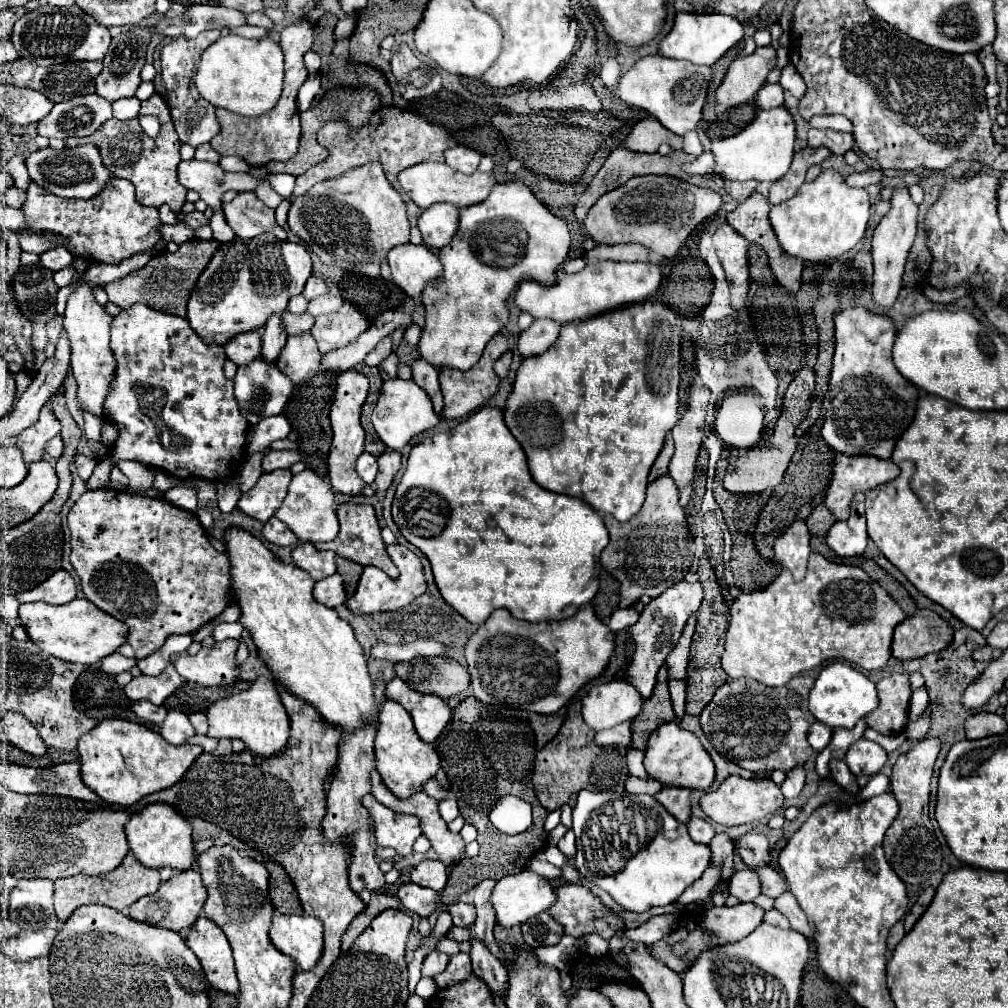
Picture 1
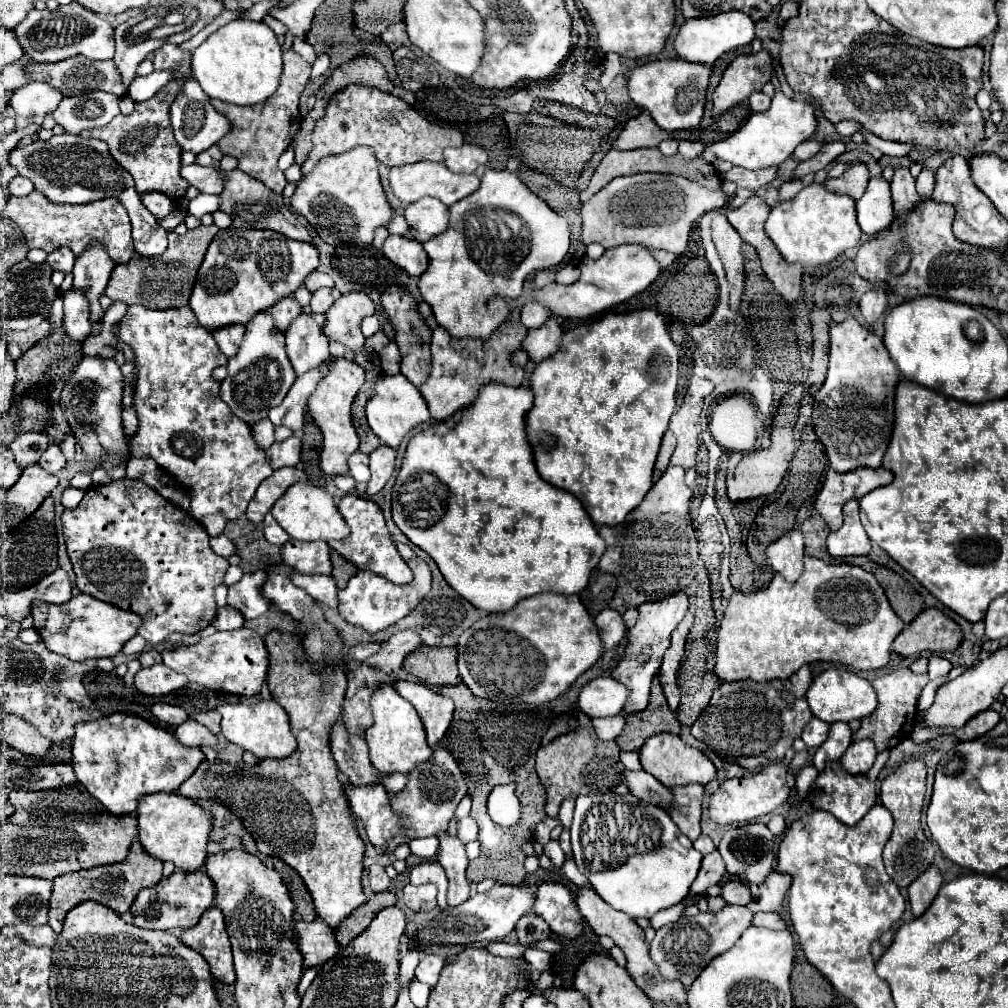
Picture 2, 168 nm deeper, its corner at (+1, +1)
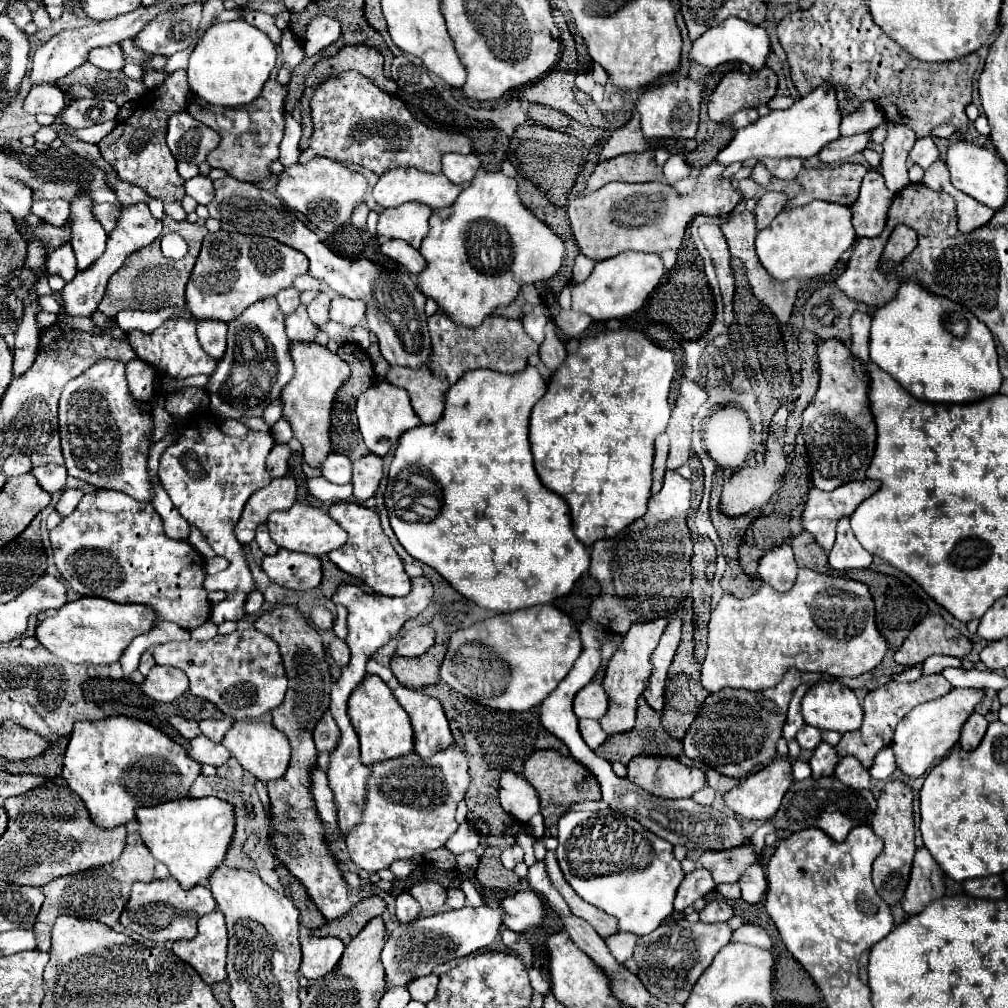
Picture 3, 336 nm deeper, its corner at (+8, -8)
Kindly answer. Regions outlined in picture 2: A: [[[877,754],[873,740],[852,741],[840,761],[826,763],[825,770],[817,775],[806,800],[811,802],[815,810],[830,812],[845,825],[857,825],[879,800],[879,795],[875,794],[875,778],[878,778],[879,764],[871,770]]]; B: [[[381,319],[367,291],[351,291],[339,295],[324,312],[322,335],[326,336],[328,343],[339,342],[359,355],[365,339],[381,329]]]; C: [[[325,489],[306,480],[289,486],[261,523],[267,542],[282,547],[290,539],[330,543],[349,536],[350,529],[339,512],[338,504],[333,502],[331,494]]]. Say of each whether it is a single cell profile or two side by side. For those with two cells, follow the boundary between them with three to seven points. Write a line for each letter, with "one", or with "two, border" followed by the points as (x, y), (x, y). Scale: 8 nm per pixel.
A: two, border (840, 761), (851, 773), (858, 774), (870, 771)
B: two, border (376, 314), (368, 315), (361, 322), (361, 332), (365, 338)
C: two, border (270, 512), (279, 525), (290, 538)

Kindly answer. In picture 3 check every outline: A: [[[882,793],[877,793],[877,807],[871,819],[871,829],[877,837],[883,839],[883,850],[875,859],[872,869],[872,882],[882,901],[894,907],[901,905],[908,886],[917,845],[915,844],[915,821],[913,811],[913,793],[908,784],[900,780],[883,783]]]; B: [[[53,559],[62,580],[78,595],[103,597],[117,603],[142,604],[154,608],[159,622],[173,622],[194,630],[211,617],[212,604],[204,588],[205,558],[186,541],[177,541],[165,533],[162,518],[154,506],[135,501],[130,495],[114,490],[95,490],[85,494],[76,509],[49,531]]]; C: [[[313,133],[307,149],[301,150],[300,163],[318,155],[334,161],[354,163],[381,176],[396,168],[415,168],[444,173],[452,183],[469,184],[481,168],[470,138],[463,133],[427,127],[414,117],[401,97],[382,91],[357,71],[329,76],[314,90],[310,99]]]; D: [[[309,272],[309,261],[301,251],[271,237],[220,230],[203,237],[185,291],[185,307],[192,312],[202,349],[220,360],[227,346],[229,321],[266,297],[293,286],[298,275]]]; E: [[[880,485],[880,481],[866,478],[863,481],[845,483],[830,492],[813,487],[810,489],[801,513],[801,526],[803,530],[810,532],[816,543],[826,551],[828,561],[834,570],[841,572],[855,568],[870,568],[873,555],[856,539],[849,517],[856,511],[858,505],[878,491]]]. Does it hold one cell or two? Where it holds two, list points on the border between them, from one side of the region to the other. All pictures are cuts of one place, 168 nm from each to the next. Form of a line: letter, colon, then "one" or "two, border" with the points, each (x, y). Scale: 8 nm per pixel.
A: one
B: one
C: two, border (473, 152), (446, 152), (440, 160), (441, 171)
D: two, border (194, 319), (214, 318), (226, 323)
E: two, border (848, 518), (843, 516), (836, 523), (834, 544), (828, 551), (828, 554)

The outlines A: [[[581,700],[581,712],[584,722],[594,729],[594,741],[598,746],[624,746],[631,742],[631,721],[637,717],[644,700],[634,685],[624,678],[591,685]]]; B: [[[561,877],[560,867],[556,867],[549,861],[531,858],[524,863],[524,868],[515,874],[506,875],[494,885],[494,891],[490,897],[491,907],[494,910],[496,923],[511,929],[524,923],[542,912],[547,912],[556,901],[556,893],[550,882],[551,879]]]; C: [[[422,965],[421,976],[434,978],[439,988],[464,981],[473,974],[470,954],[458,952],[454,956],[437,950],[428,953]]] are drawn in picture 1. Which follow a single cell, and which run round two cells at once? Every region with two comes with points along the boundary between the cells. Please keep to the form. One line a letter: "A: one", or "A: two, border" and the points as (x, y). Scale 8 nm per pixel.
A: two, border (630, 722), (624, 721), (608, 728), (594, 731)
B: two, border (524, 867), (533, 870), (548, 880)
C: two, border (450, 956), (443, 971), (434, 978)

